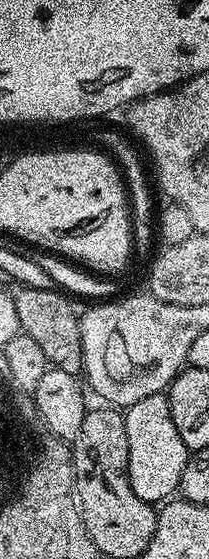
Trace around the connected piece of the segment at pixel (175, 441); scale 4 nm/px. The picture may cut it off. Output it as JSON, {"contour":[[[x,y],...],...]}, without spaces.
{"contour":[[[165,394],[144,397],[144,401],[136,401],[136,405],[125,408],[124,414],[128,420],[126,476],[130,478],[132,493],[136,493],[136,497],[140,497],[140,501],[145,503],[161,504],[178,491],[184,465],[191,456],[184,441],[180,441],[176,421],[172,421],[169,398]]]}

